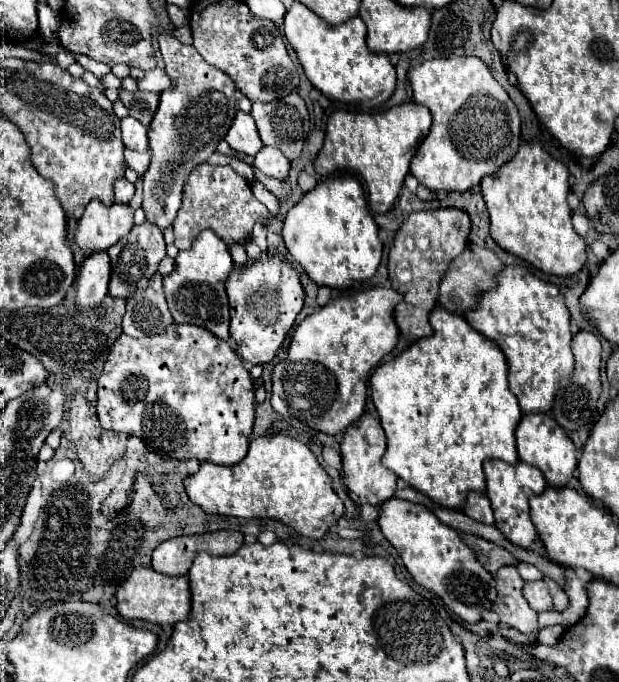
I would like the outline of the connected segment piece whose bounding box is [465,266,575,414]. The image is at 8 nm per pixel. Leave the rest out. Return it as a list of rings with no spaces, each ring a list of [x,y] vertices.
[[[505,266],[497,288],[479,298],[479,306],[467,312],[465,320],[487,340],[495,342],[509,364],[509,388],[525,414],[545,414],[553,408],[563,378],[573,372],[569,310],[557,286],[541,280],[525,266]]]

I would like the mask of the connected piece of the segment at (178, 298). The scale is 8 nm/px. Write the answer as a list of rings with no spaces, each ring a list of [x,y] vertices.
[[[205,230],[195,240],[195,246],[191,246],[185,252],[179,252],[179,256],[175,258],[175,270],[171,272],[171,276],[163,278],[167,304],[175,322],[207,328],[217,338],[227,340],[229,338],[229,300],[227,300],[225,282],[231,270],[233,270],[233,262],[229,256],[229,248],[225,246],[223,240],[217,238],[217,234],[211,234],[211,230]]]

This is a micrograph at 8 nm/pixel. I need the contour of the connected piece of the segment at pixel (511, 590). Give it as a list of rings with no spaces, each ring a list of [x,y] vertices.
[[[505,566],[495,574],[499,598],[495,600],[495,612],[501,622],[517,628],[519,632],[535,632],[537,628],[537,612],[531,610],[527,600],[523,598],[523,578],[519,576],[515,566]]]

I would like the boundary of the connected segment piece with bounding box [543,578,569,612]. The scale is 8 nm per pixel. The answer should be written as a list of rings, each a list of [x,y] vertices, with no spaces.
[[[543,578],[543,580],[547,582],[550,594],[553,594],[553,604],[555,611],[563,612],[563,610],[569,606],[569,598],[567,598],[567,594],[563,592],[563,588],[559,588],[559,586],[557,586],[555,582],[551,582],[549,578]]]

